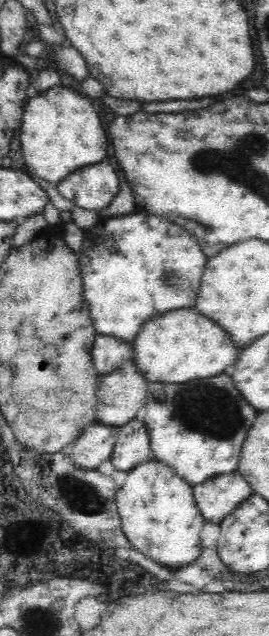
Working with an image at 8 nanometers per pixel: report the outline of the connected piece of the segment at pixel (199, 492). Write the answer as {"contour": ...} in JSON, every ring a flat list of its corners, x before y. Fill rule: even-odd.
{"contour":[[234,470,193,485,193,494,203,518,213,524,220,524,227,514,231,514,253,494,253,490,245,482,245,477]]}

